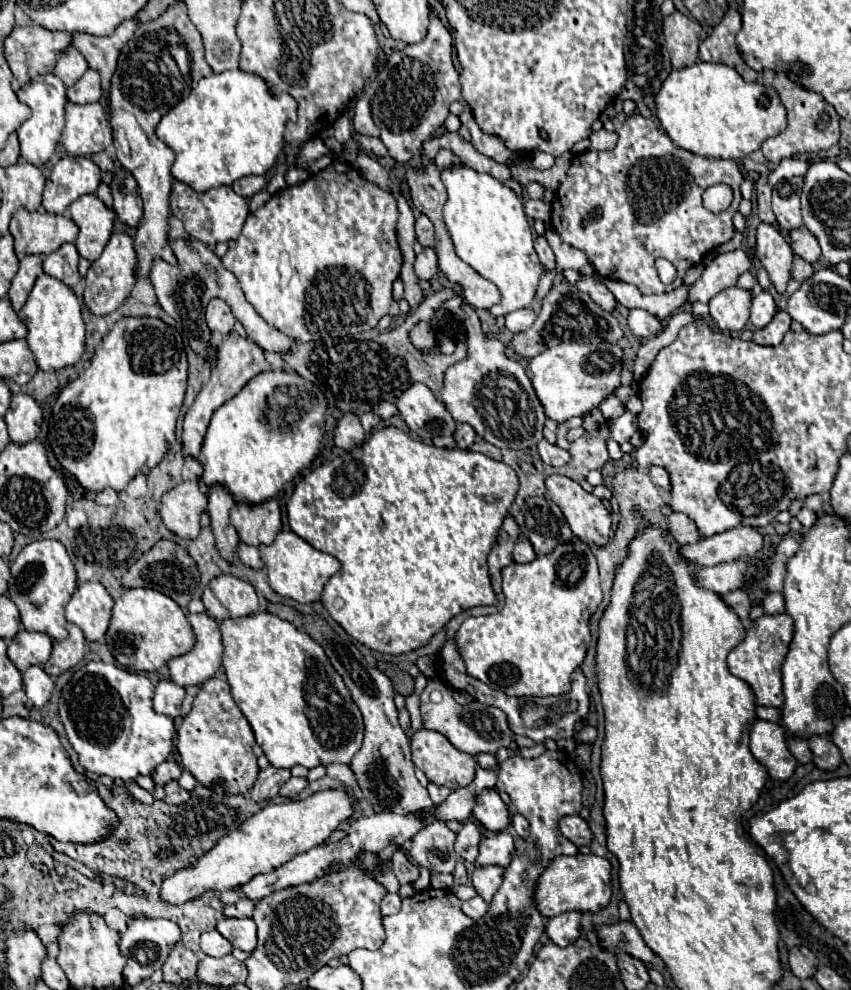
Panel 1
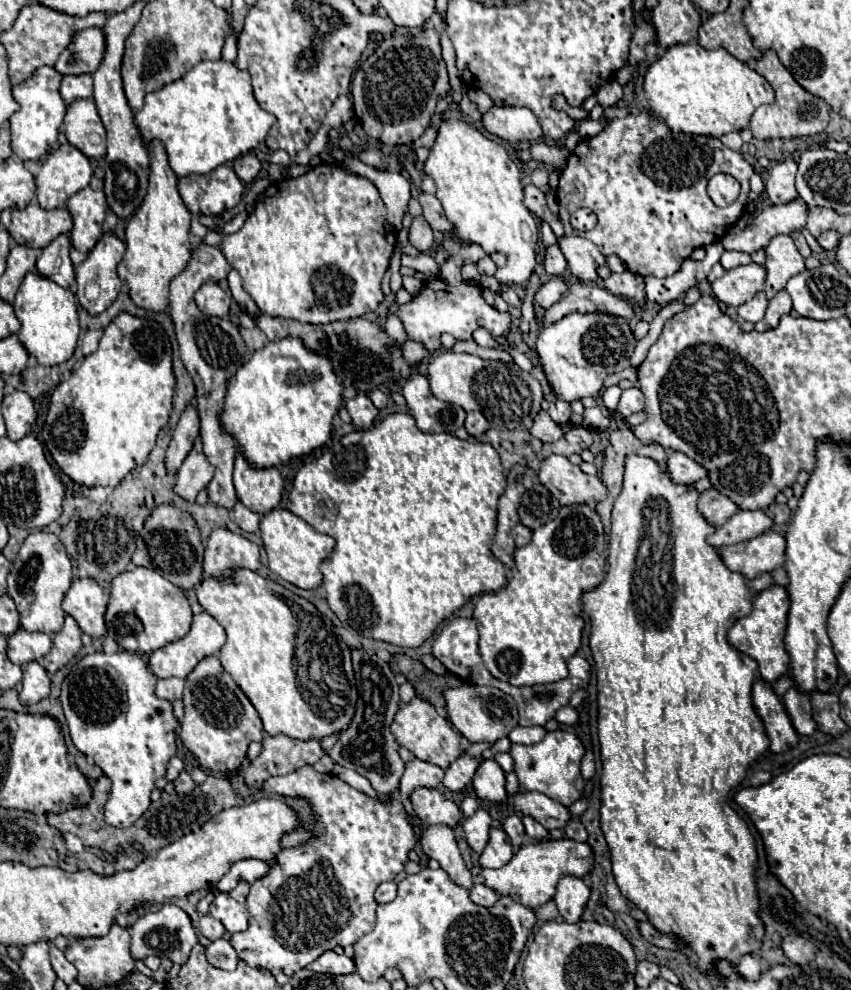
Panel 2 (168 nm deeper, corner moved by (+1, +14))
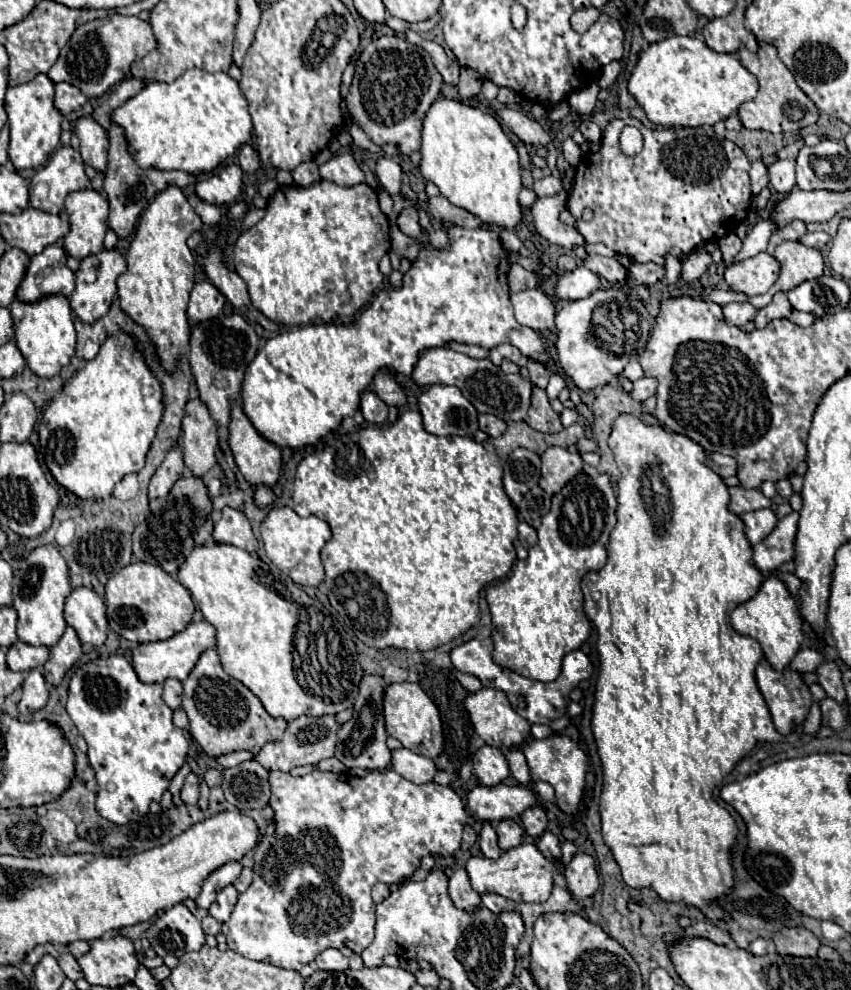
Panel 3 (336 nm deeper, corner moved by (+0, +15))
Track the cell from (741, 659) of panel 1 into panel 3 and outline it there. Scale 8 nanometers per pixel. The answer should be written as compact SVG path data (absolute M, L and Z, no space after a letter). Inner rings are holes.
M777 577L765 579L763 585L759 587L757 595L753 599L749 599L747 603L739 605L731 613L731 625L733 625L733 629L737 633L757 639L761 643L761 647L763 647L765 659L777 671L783 671L785 667L789 667L791 659L797 655L797 651L805 643L803 631L801 631L803 623L801 623L801 617L799 617L797 601L787 591L787 587L783 585L783 581L779 581Z

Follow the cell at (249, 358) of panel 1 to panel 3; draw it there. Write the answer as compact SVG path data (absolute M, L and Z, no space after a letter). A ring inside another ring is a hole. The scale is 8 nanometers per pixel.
M175 443L167 455L165 461L159 465L157 473L153 475L151 483L149 483L149 497L151 501L163 499L167 497L167 493L171 491L171 487L175 485L175 481L185 473L185 465L183 465L183 451L181 445Z

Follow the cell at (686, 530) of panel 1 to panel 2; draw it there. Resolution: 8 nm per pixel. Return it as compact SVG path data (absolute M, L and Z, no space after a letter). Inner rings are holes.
M712 488L700 494L698 508L704 514L704 518L710 520L714 526L722 526L738 510L738 506L730 498L724 498L724 494Z

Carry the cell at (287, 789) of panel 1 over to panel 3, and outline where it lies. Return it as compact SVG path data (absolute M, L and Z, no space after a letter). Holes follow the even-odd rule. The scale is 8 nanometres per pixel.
M393 769L385 771L369 771L365 777L355 777L349 773L331 773L331 771L311 771L301 777L293 777L283 771L271 771L269 773L271 783L271 799L269 805L275 809L275 821L277 831L273 837L261 839L261 843L255 849L255 865L253 865L253 883L245 893L239 895L239 901L231 913L231 919L223 923L223 933L227 937L227 947L247 959L263 961L277 965L281 969L293 969L299 971L303 965L311 963L323 949L327 947L349 947L353 953L361 953L371 941L373 941L373 927L375 927L375 903L371 899L371 889L375 883L387 883L393 885L409 875L413 875L419 869L419 861L425 855L453 855L461 845L461 833L467 823L467 811L459 795L451 787L443 787L439 783L425 783L415 785L395 773Z

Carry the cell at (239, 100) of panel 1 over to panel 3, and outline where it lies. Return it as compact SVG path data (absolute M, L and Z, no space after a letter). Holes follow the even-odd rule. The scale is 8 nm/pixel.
M189 69L171 83L149 83L141 93L125 101L113 111L113 121L125 129L129 151L133 159L143 167L157 167L163 171L179 169L187 173L217 169L221 161L233 157L253 133L253 123L249 117L249 103L241 93L239 83L229 73L207 73L203 69Z

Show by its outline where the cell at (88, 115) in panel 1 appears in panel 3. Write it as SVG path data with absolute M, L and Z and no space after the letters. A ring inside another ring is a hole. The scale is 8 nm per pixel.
M79 117L75 125L75 135L79 137L79 153L85 165L91 165L97 171L105 171L109 151L105 129L91 117Z

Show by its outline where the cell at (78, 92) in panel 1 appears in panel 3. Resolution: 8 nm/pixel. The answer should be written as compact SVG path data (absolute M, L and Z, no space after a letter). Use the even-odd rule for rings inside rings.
M69 83L55 85L55 105L63 115L69 115L71 111L81 109L83 103L87 103L87 99L89 97L75 85L69 85Z

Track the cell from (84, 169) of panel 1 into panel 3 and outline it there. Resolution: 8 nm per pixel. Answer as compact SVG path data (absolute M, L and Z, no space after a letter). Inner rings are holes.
M73 147L55 151L45 167L41 167L29 185L29 203L47 213L59 213L69 193L89 189L91 181L85 175L85 165Z

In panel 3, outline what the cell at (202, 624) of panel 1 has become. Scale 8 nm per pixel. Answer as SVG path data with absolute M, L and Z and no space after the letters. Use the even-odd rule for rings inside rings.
M207 621L189 623L185 631L177 633L171 639L139 645L133 651L133 667L135 667L135 671L137 671L137 675L143 683L163 683L169 677L185 681L189 677L189 673L193 671L193 667L195 667L197 659L201 657L201 653L209 647L215 647L215 643L217 643L215 635L217 635L217 629Z

